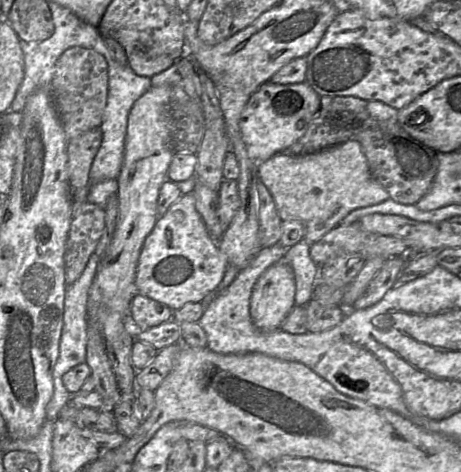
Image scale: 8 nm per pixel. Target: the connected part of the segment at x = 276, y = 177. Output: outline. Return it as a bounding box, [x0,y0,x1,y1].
[258,141,390,244]

